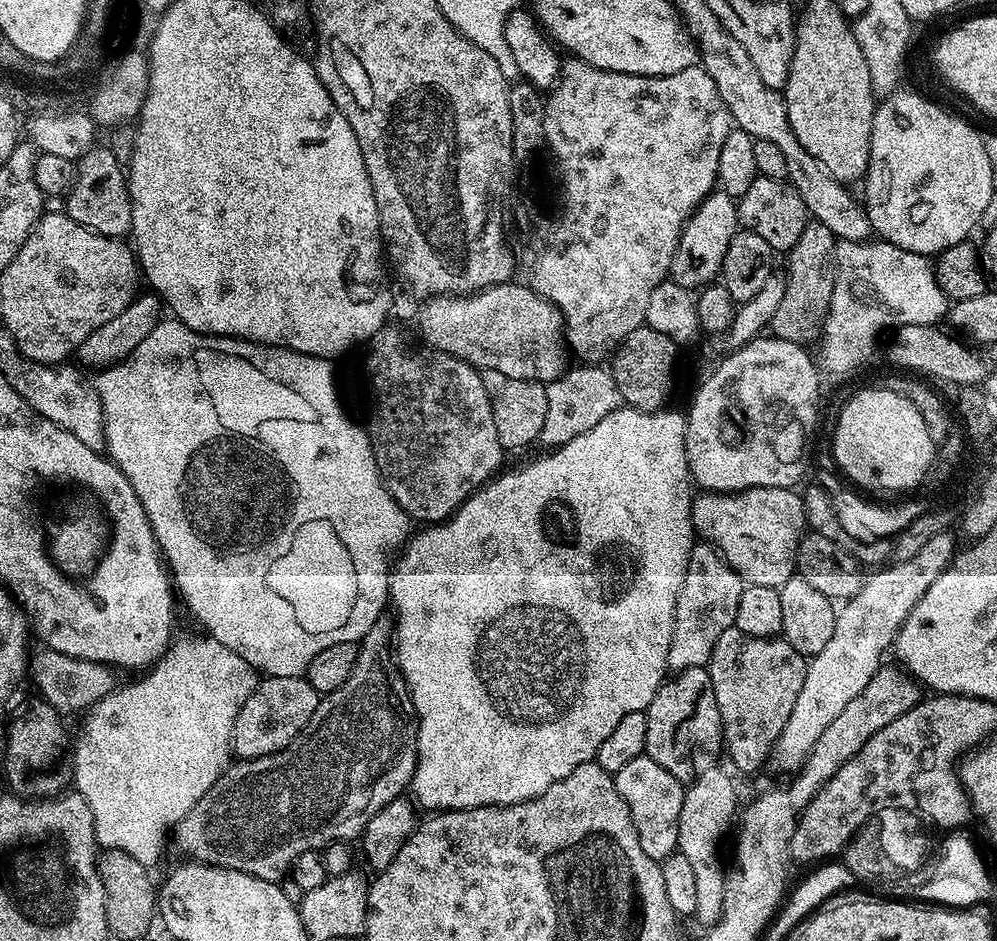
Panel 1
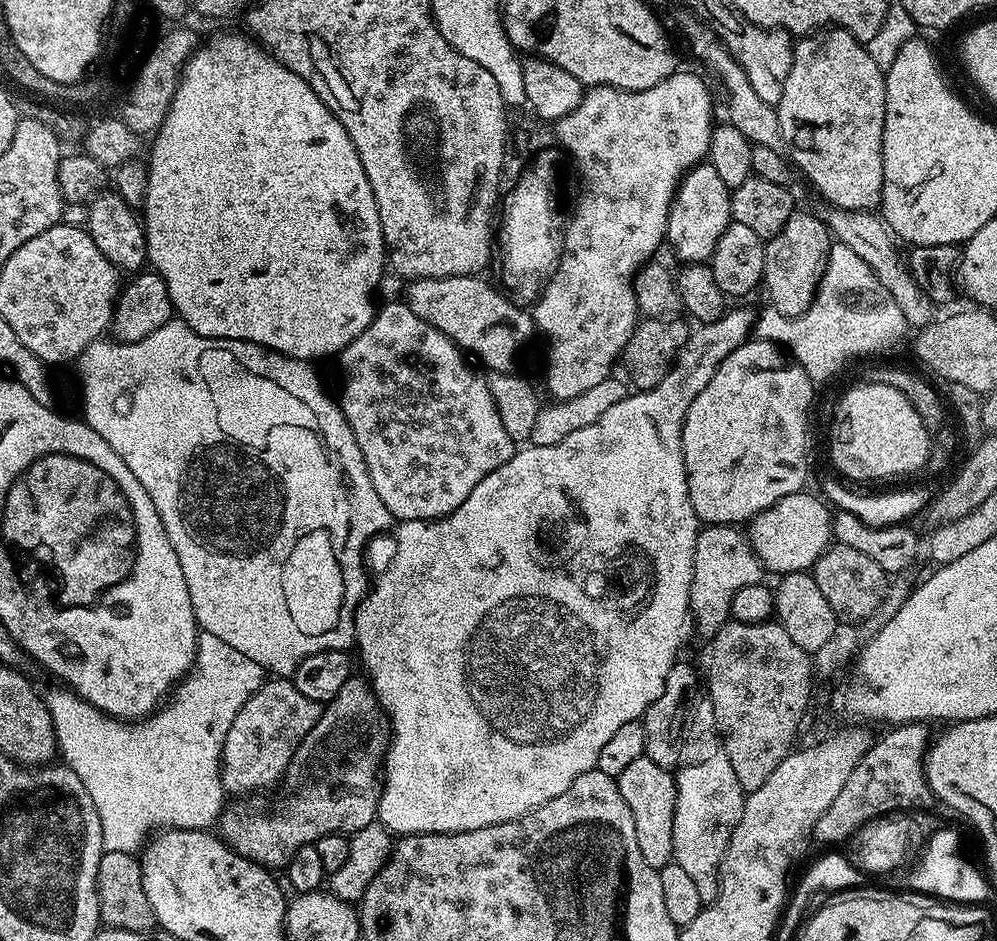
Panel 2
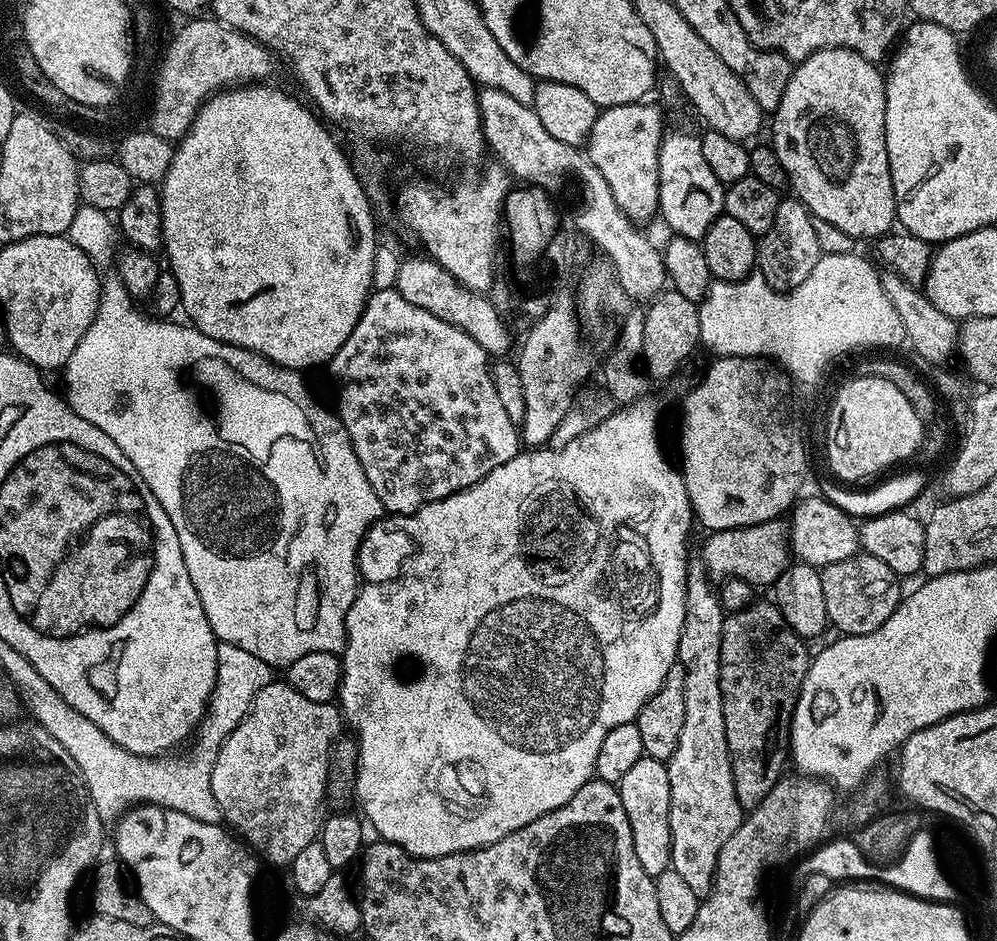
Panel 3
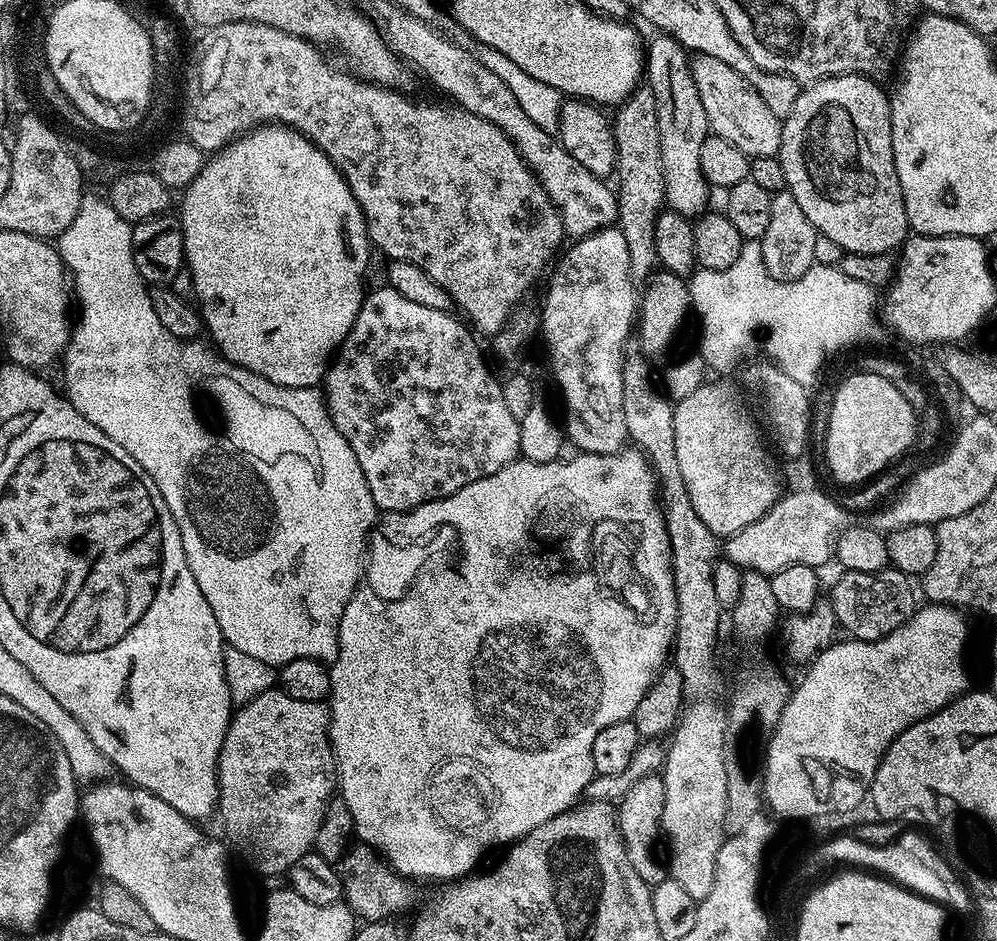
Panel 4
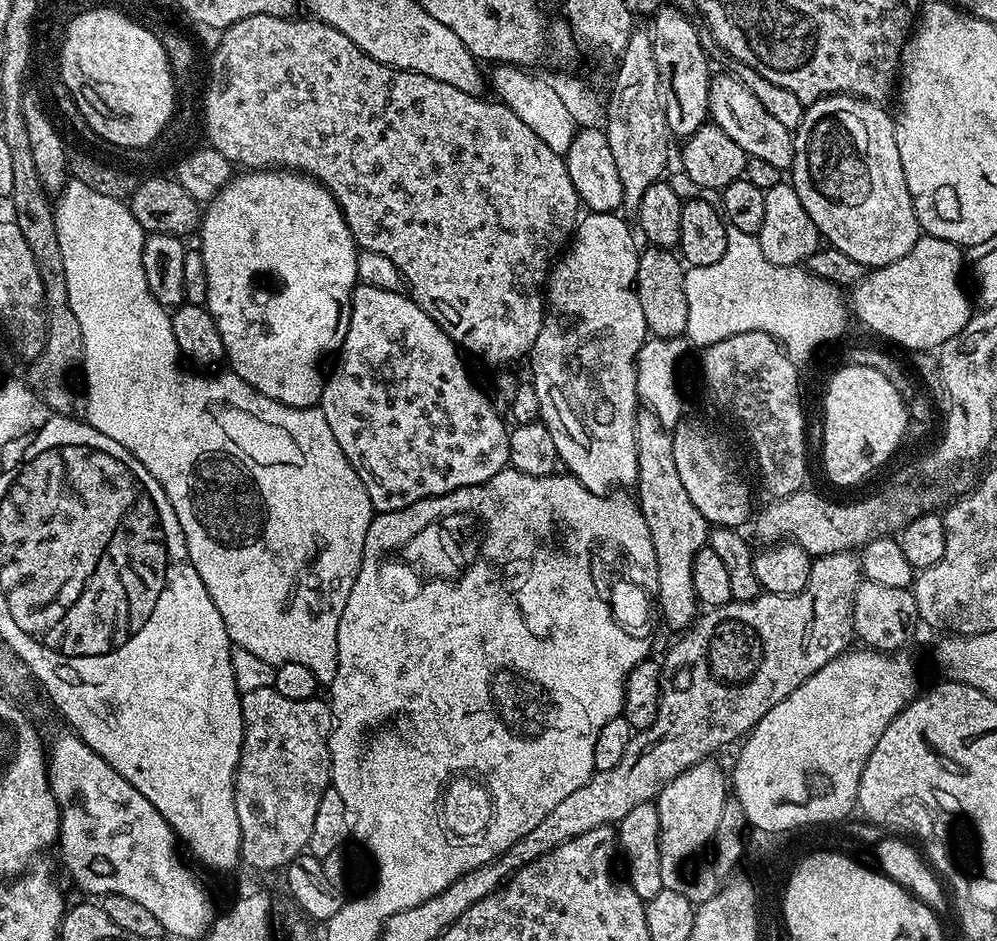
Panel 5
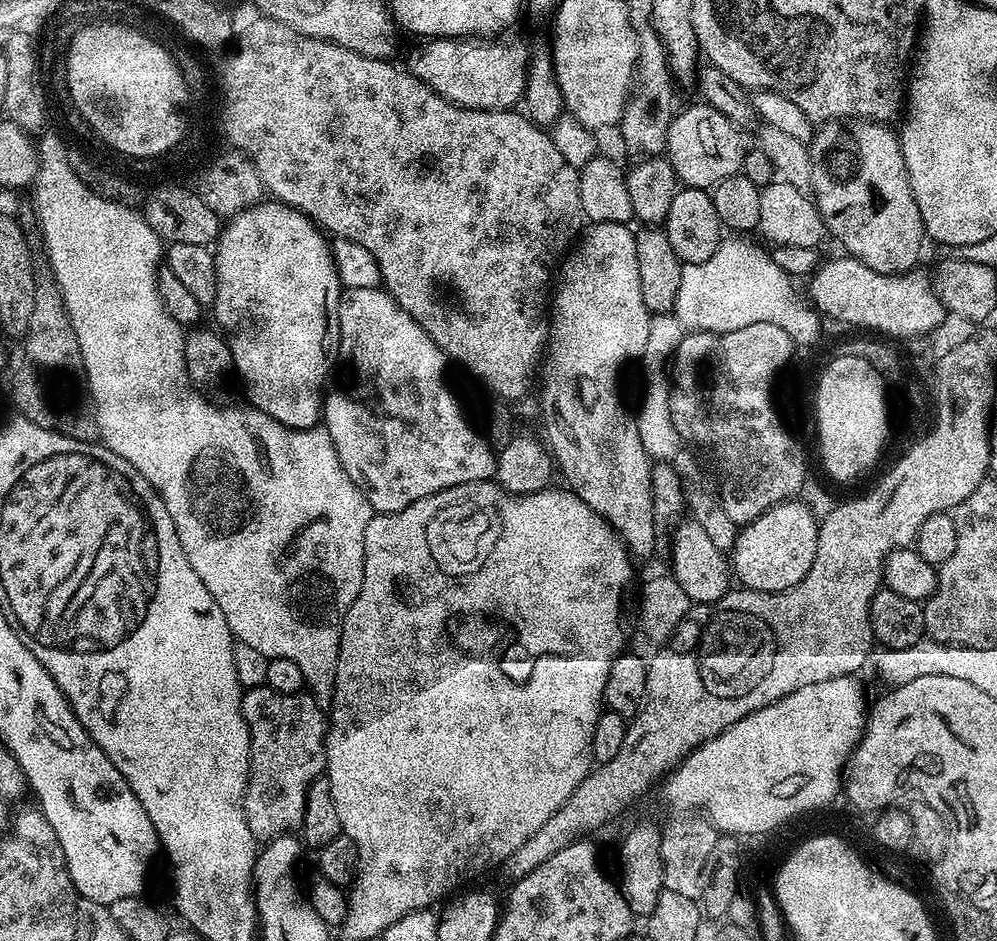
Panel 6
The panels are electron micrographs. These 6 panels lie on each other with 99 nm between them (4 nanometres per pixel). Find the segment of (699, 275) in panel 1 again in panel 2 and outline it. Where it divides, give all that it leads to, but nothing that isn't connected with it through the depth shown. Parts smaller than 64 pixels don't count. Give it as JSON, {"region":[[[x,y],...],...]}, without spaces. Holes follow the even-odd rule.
{"region":[[[695,164],[680,179],[676,196],[672,200],[668,215],[667,247],[672,247],[677,258],[684,264],[711,261],[714,246],[718,246],[718,238],[722,238],[722,230],[726,230],[732,221],[732,194],[726,182],[718,178],[712,164]]]}

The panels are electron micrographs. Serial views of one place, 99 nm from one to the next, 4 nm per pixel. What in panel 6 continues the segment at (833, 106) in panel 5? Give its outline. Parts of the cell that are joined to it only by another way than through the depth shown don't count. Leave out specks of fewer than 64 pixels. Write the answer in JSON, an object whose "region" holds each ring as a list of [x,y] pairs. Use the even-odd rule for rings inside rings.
{"region":[[[828,122],[815,129],[808,144],[812,159],[812,186],[816,208],[824,220],[825,229],[841,244],[847,255],[860,260],[870,270],[883,276],[911,272],[917,267],[920,247],[926,241],[922,214],[914,202],[914,190],[902,158],[900,137],[884,122],[860,122],[857,128],[847,128],[844,122]]]}

